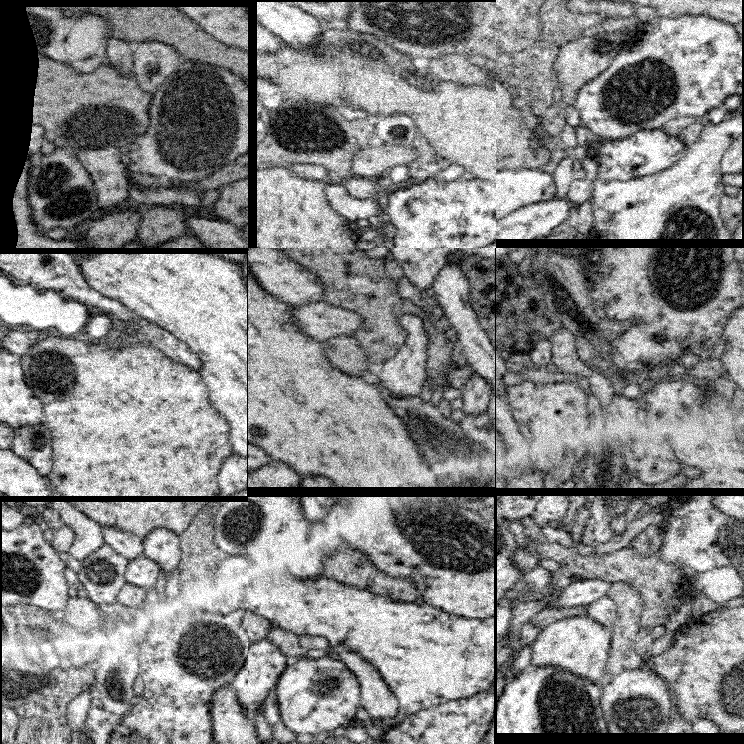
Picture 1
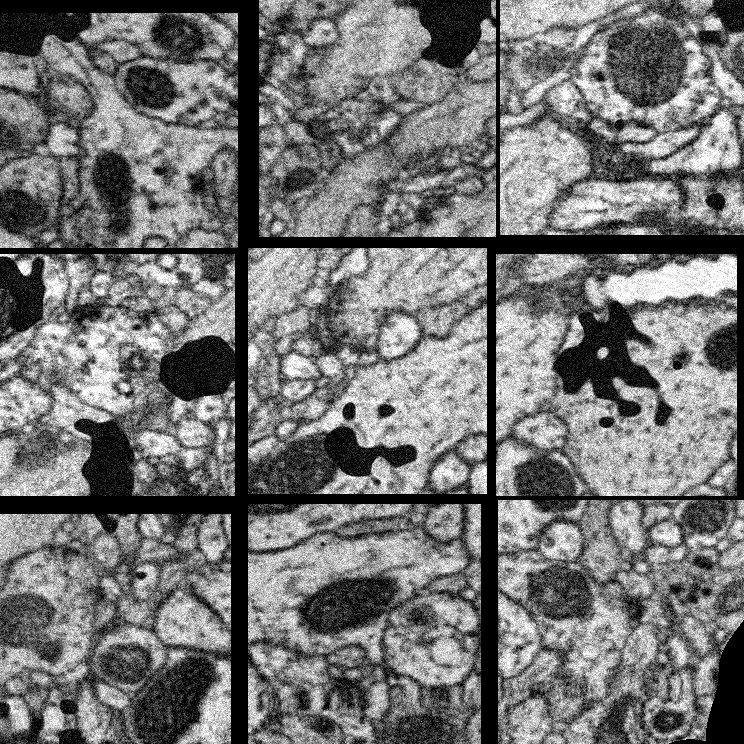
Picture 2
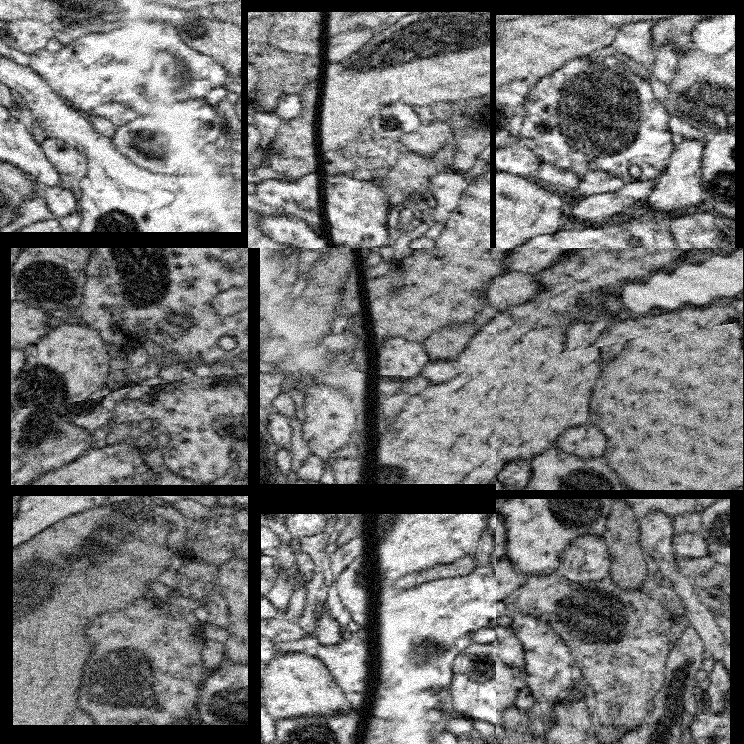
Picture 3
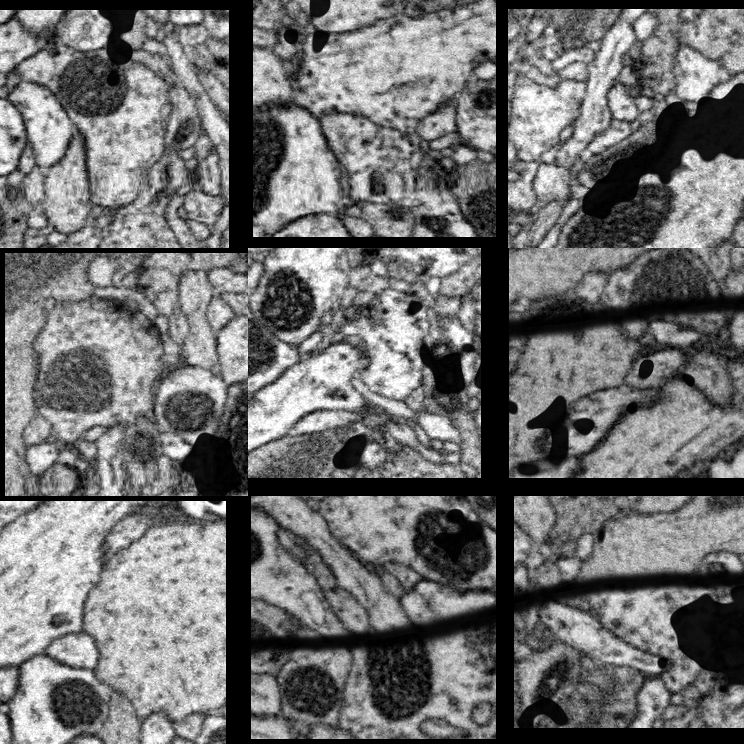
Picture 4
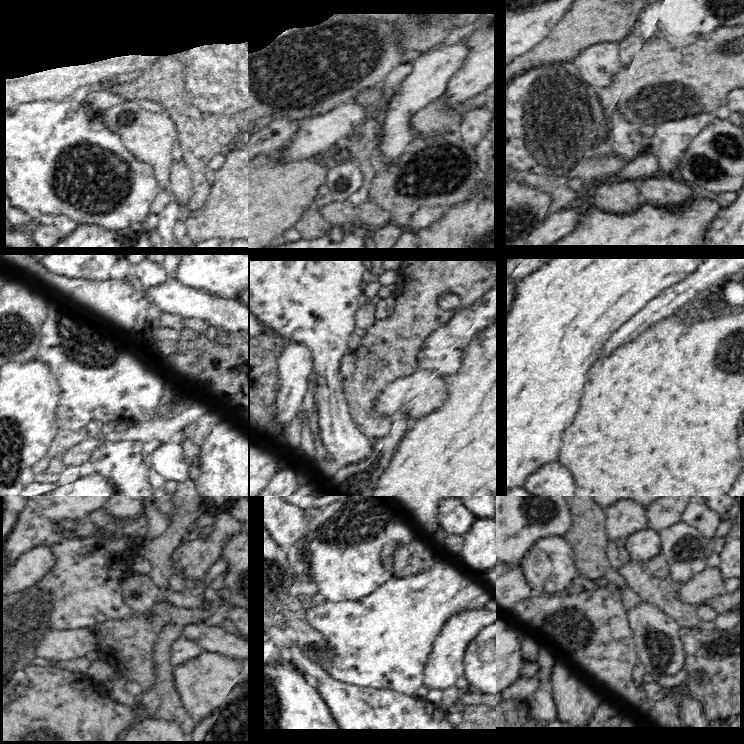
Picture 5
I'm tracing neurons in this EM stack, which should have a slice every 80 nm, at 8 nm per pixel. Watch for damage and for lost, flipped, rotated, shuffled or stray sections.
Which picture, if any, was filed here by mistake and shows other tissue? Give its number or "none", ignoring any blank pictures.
none

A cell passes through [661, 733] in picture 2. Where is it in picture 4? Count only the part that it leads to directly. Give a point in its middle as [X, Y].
[203, 208]

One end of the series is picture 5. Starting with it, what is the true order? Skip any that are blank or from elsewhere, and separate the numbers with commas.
5, 1, 4, 3, 2

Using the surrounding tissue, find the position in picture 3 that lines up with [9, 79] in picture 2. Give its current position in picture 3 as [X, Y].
[3, 148]

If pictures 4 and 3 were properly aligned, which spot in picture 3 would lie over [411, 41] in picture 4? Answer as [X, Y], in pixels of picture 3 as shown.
[399, 613]

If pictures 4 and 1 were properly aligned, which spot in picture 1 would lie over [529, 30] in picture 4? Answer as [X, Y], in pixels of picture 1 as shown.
[567, 334]

